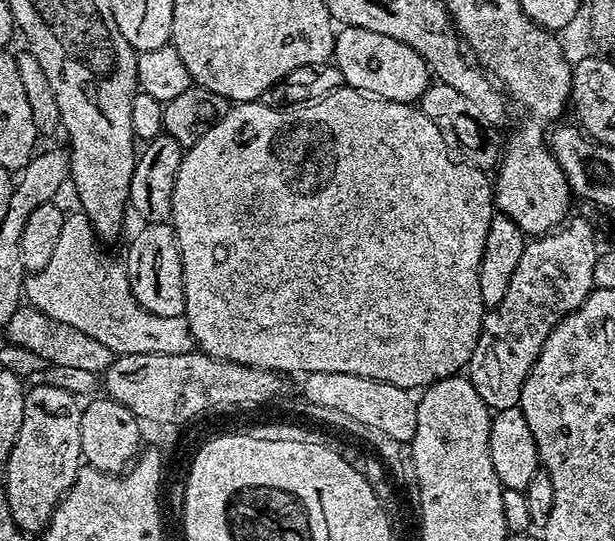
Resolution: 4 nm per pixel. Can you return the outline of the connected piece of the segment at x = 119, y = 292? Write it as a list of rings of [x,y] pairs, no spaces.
[[[83,212],[69,213],[62,224],[62,236],[58,236],[58,244],[54,248],[54,256],[50,260],[50,264],[46,264],[46,268],[35,271],[25,281],[24,294],[27,301],[35,306],[37,310],[41,310],[46,316],[50,316],[54,320],[62,320],[62,324],[70,324],[70,328],[78,328],[78,332],[86,332],[86,336],[94,336],[94,340],[98,340],[102,344],[106,344],[106,348],[112,350],[113,355],[122,354],[165,354],[166,356],[182,356],[183,354],[191,354],[197,349],[196,341],[190,330],[188,319],[183,316],[154,316],[154,312],[146,312],[146,308],[142,308],[138,304],[138,300],[134,300],[132,289],[128,283],[128,271],[123,261],[115,262],[106,251],[103,250],[101,239],[96,236],[96,229],[90,224],[90,220]]]

